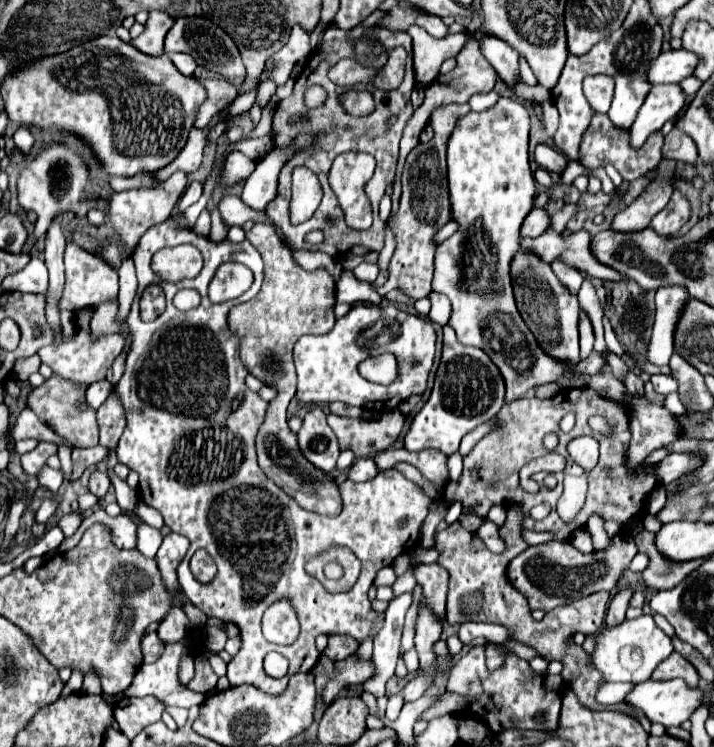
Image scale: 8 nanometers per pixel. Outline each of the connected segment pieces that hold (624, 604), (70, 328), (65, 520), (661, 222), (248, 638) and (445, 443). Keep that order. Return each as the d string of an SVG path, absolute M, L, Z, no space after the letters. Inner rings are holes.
M623 588L611 598L611 604L609 604L609 610L607 610L607 624L609 626L617 626L617 624L621 624L621 620L625 620L625 612L629 608L631 596L633 596L633 590Z
M67 242L67 246L65 246L65 278L67 278L67 282L65 282L63 298L59 302L59 311L64 339L70 340L75 332L74 321L70 321L73 318L73 311L83 308L83 306L99 304L107 298L117 298L117 272L113 268L109 268L109 264L105 264L101 258L79 248L73 242Z
M69 512L69 514L61 516L57 526L63 530L65 536L73 536L77 532L77 528L81 526L81 522L83 522L83 514L81 512Z
M673 192L665 210L661 210L651 220L651 226L659 236L667 236L667 234L677 232L689 220L689 214L691 214L691 206L689 206L687 198L681 192Z
M173 214L169 220L143 234L133 252L133 262L137 268L139 290L125 316L131 334L131 350L125 358L125 372L113 386L117 400L129 396L125 402L127 426L117 446L117 460L139 474L141 500L163 514L171 532L179 532L191 540L191 548L177 568L183 592L207 616L217 616L239 628L241 650L227 665L231 686L248 684L279 694L287 688L289 676L311 672L317 664L319 652L315 648L315 636L349 634L363 642L383 626L383 614L371 610L367 598L369 584L383 566L391 564L403 550L411 550L413 544L417 544L421 524L433 498L391 468L379 472L369 482L341 484L345 498L343 512L335 518L303 510L293 496L281 492L257 464L255 434L265 418L267 402L247 390L245 376L249 372L239 360L239 338L227 326L229 308L237 302L251 300L261 288L261 256L247 240L241 244L229 240L213 244L209 238L183 228ZM177 244L197 246L205 260L203 270L193 280L181 280L177 284L159 282L165 286L167 308L157 320L143 322L139 318L141 292L147 284L159 280L151 268L151 258L157 250ZM229 260L251 268L255 282L237 300L213 304L207 298L207 286L217 268ZM181 288L195 288L201 294L201 306L189 312L179 312L171 300ZM325 544L343 544L363 562L359 580L345 594L329 594L321 582L305 574L305 562L321 552ZM197 548L205 548L217 562L219 572L211 584L197 582L187 568ZM277 600L289 600L301 624L301 634L291 646L271 644L261 634L261 616ZM271 650L289 660L287 676L271 678L263 670L263 658Z
M443 326L443 336L445 336L443 338L443 354L441 354L441 364L439 364L437 374L435 374L435 384L433 384L433 390L431 390L431 396L423 404L423 408L415 414L415 418L409 426L409 432L405 436L405 450L409 450L409 452L435 448L435 450L443 452L445 456L449 456L455 450L459 450L459 442L467 432L475 430L475 426L479 426L479 424L491 420L493 416L497 416L497 412L503 406L505 384L503 384L503 378L501 378L497 366L489 360L489 356L479 348L463 346L455 338L453 328L449 328L449 326Z

